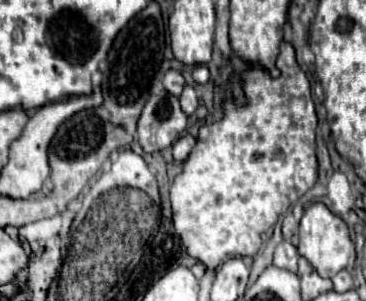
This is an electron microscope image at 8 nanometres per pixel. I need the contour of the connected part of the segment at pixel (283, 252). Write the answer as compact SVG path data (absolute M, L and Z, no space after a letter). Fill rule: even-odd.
M282 240L274 250L274 266L296 272L296 260L298 260L296 248L288 240Z

